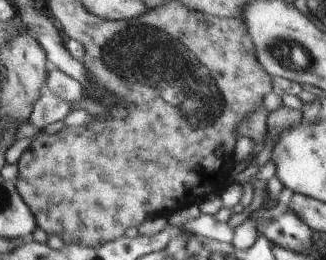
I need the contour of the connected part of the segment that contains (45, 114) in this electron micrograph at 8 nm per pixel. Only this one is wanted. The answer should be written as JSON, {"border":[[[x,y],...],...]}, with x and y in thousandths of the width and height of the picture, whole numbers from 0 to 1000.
{"border":[[[141,342],[141,358],[104,400],[98,450],[89,465],[126,504],[135,488],[147,488],[172,465],[202,458],[215,419],[221,419],[215,392],[184,381],[160,354],[147,358],[147,342]]]}

